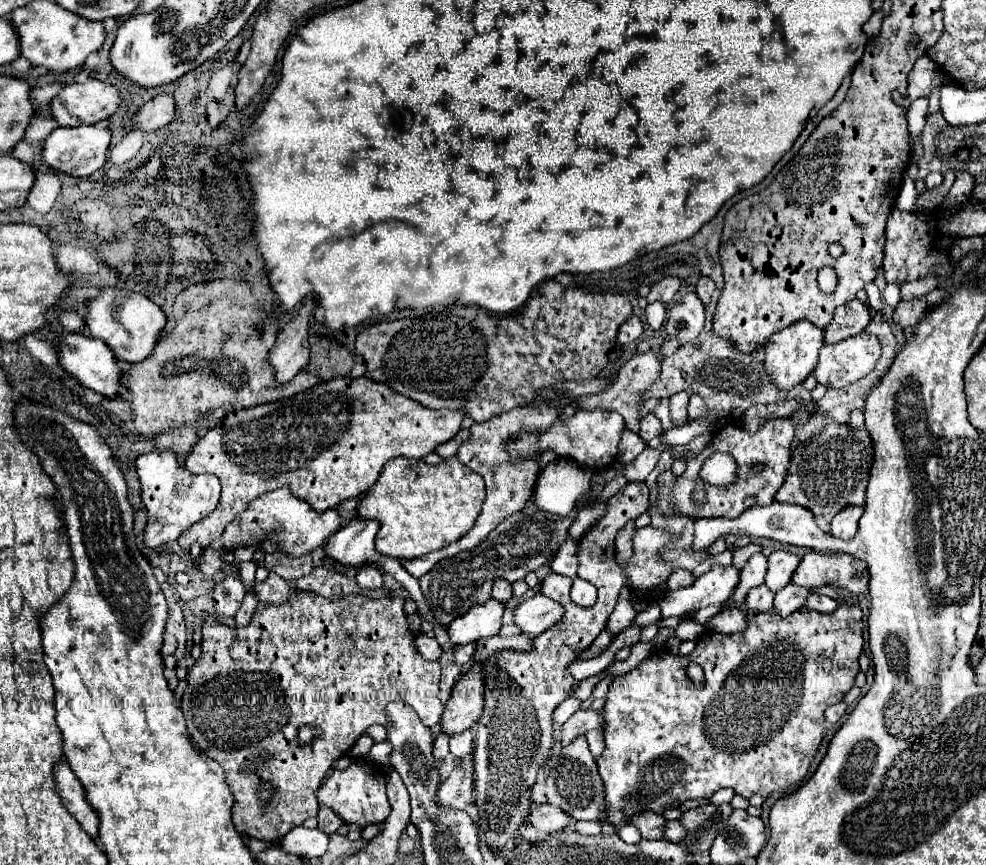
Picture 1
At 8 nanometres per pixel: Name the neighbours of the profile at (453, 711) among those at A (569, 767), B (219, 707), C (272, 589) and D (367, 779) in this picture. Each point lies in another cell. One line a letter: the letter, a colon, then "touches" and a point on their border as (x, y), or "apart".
A: apart
B: touches (440, 716)
C: apart
D: apart

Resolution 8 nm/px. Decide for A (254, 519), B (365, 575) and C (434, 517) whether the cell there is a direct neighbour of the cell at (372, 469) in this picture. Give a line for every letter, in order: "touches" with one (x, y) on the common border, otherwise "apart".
A: touches (267, 491)
B: apart
C: touches (385, 465)

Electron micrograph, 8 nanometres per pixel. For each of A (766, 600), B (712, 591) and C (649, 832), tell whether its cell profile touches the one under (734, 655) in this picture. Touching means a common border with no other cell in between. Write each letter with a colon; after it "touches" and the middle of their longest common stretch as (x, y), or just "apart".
A: touches (759, 611)
B: apart
C: touches (643, 813)

